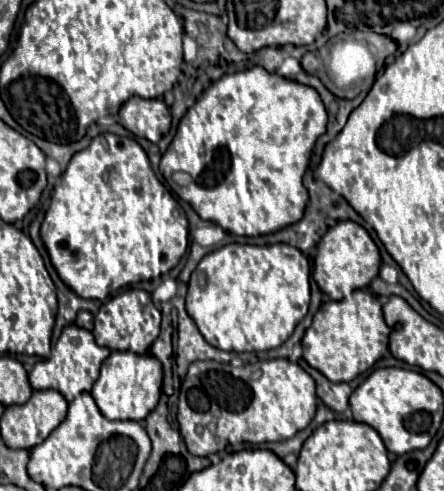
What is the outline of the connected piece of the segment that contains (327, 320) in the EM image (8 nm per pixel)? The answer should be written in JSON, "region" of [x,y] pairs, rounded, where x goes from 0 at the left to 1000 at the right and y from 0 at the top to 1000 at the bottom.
{"region":[[[806,589],[788,605],[739,613],[716,629],[703,662],[680,686],[685,731],[748,780],[793,776],[811,760],[838,752],[838,743],[869,719],[874,682],[878,666],[865,658],[856,613],[833,593]]]}

